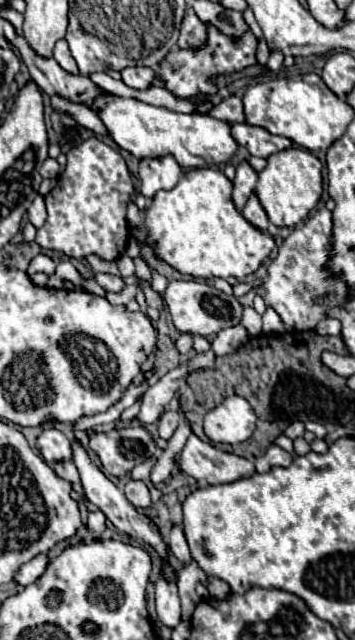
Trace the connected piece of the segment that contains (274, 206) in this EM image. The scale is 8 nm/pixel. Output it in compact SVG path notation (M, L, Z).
M291 146L267 158L267 168L259 172L259 182L255 188L269 220L275 226L293 228L307 218L307 214L317 206L323 196L323 164L309 150Z

